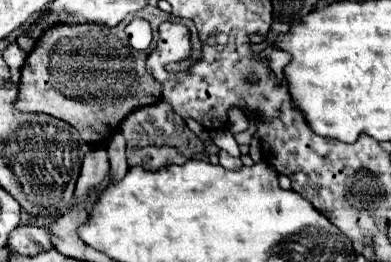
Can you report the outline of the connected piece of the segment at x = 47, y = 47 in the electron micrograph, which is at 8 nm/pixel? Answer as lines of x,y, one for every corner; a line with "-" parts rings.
126,20
114,28
104,24
56,24
50,26
34,46
32,54
28,54
22,66
22,78
18,88
16,110
20,112
44,112
48,116
56,116
70,126
74,126
82,138
90,144
106,142
112,138
114,130
120,122
140,106
150,106
160,102
160,84
146,72
146,52
136,52
126,42

